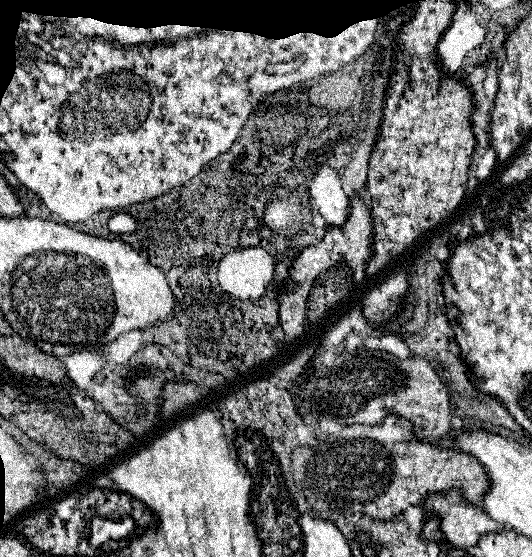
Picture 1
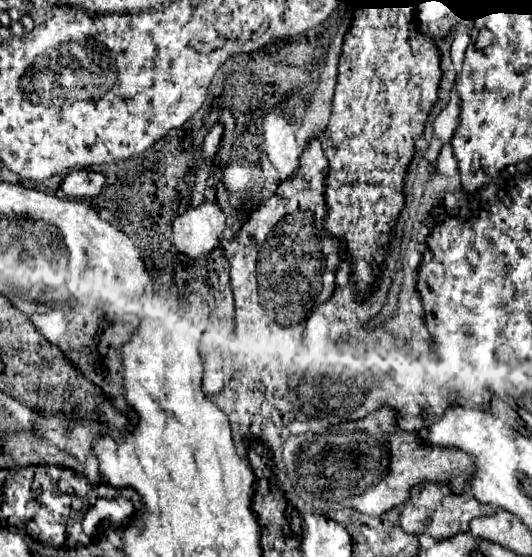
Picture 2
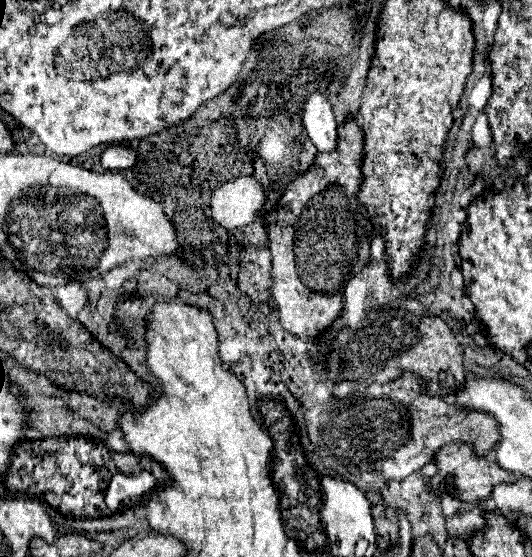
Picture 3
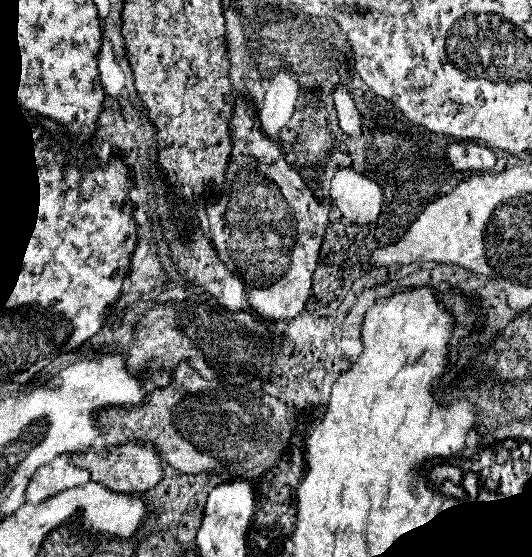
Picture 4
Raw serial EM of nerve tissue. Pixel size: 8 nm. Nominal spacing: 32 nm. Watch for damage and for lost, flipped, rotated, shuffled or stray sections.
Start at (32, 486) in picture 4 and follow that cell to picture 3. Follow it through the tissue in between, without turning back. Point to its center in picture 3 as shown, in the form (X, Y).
(525, 498)

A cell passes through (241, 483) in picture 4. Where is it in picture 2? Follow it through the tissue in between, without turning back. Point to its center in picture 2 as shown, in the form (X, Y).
(327, 547)

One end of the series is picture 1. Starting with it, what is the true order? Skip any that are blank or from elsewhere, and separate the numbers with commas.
1, 3, 2, 4

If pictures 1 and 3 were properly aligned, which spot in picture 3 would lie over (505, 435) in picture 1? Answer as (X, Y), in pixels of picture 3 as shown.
(522, 389)

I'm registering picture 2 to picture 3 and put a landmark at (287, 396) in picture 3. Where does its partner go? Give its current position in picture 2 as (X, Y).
(268, 429)

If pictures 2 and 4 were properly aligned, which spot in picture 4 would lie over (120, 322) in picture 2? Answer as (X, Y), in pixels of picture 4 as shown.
(448, 295)

